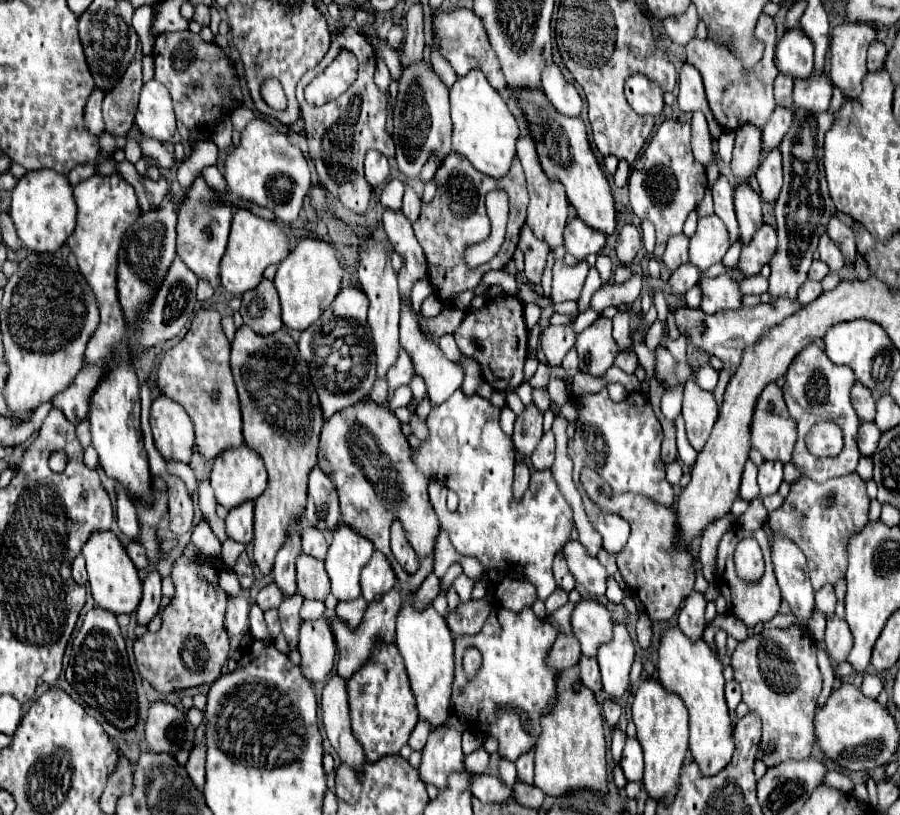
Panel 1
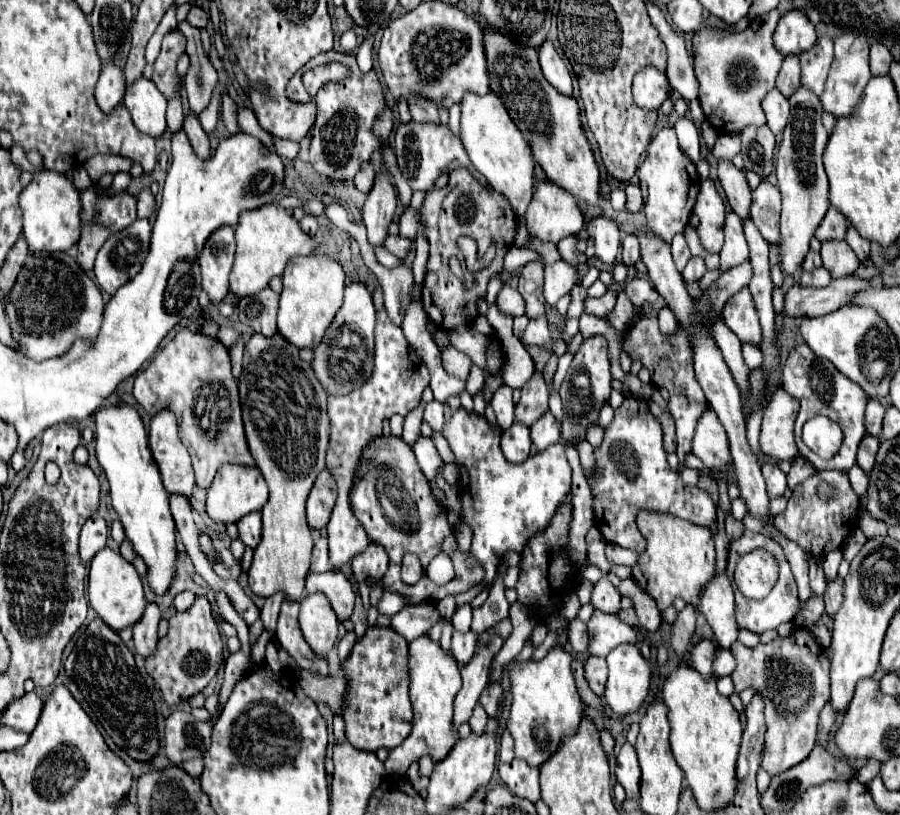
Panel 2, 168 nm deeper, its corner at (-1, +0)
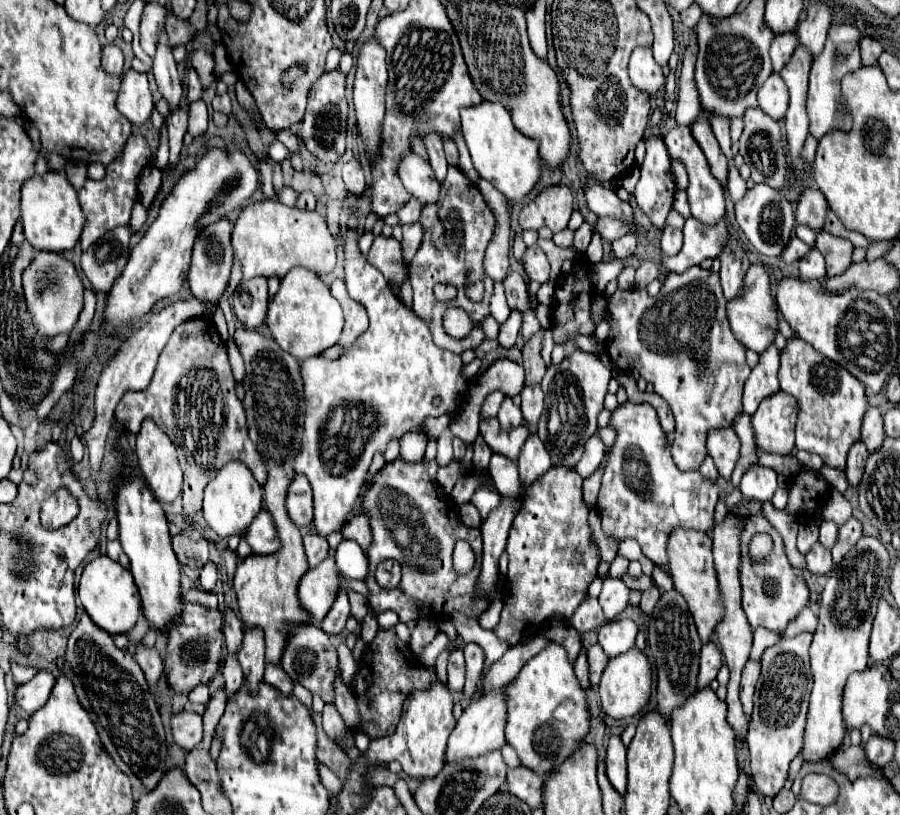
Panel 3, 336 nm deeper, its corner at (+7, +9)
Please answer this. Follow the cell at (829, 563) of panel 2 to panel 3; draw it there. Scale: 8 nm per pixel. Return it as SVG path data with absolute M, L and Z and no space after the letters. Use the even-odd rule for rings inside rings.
M823 520L821 526L819 526L819 544L823 548L831 550L833 544L835 544L835 540L837 540L837 526L835 526L835 522Z

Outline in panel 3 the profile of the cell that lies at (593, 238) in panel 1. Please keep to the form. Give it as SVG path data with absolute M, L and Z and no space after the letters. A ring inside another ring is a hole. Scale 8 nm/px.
M607 216L607 218L599 218L599 220L597 220L595 232L599 232L603 240L613 242L617 236L627 234L627 226L625 226L621 220L615 220L615 218L609 218L609 216Z

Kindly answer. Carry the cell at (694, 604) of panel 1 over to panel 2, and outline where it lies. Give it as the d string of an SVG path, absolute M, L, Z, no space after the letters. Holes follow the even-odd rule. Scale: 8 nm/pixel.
M703 639L703 641L699 641L699 643L693 645L691 661L693 661L693 667L701 673L701 677L705 677L705 679L715 677L713 659L715 659L715 643L713 641Z

